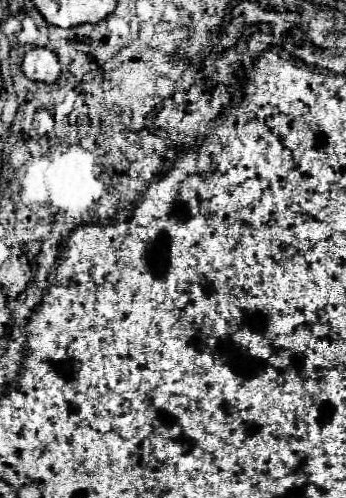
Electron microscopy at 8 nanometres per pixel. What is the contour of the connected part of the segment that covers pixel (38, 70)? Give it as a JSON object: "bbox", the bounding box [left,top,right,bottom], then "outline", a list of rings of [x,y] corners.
{"bbox":[20,48,60,82],"outline":[[[46,48],[26,50],[20,68],[26,78],[38,80],[38,82],[54,82],[60,76],[58,58],[54,52],[46,50]]]}

